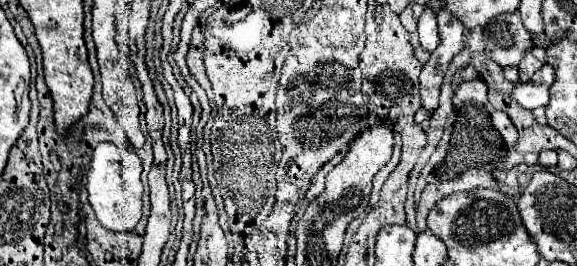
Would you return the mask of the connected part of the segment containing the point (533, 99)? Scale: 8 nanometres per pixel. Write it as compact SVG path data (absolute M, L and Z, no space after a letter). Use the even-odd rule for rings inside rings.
M543 64L543 68L537 70L529 82L525 82L525 84L517 82L513 86L511 98L525 110L545 106L545 102L549 102L551 84L553 84L553 68L549 64Z

